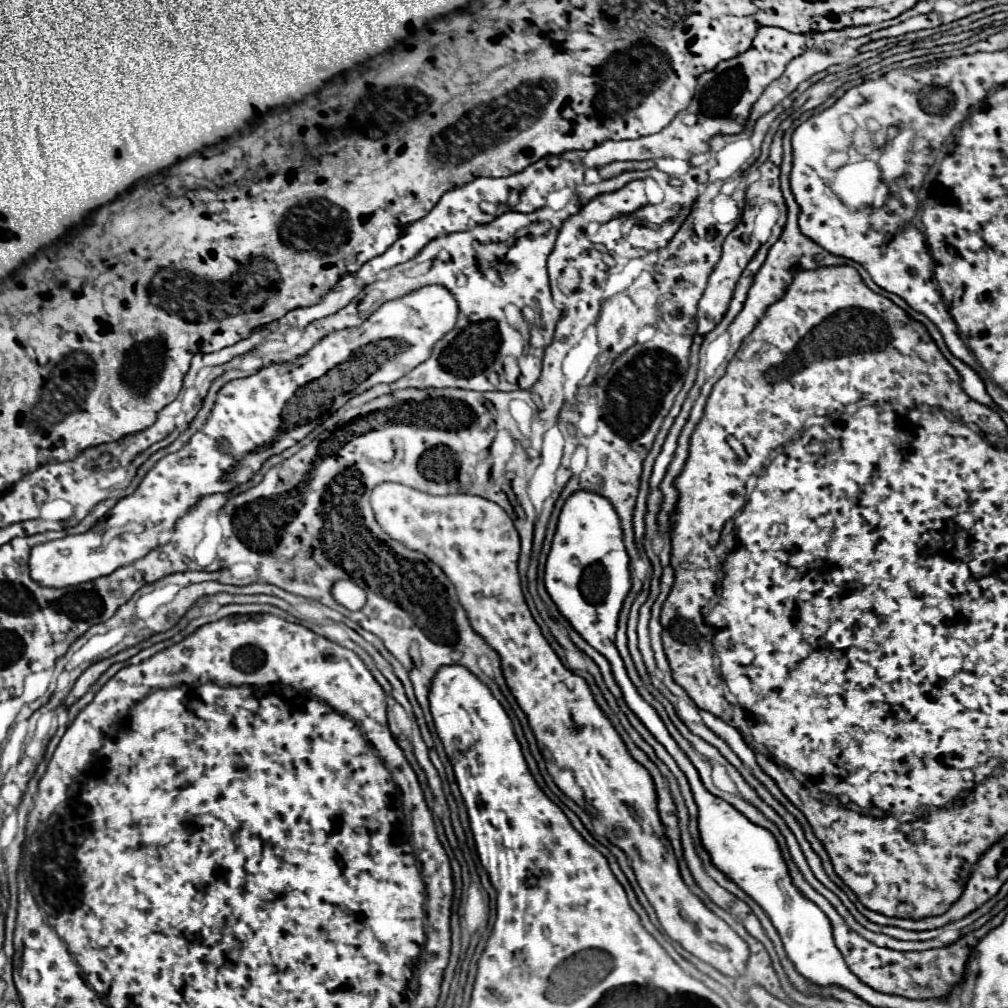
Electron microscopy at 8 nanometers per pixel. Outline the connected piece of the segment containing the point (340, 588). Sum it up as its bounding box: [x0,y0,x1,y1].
[330,580,366,610]

